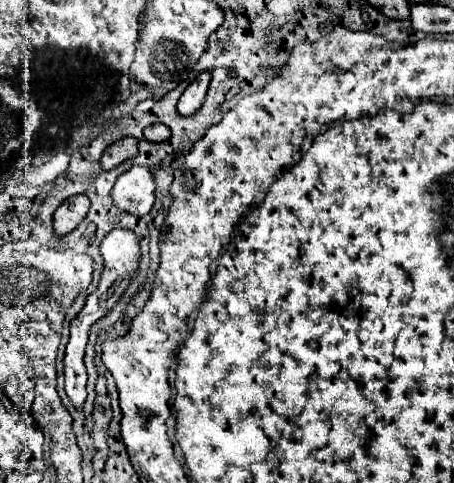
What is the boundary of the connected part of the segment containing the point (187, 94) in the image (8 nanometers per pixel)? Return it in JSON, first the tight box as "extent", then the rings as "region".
{"extent":[177,72,211,116],"region":[[[201,72],[187,86],[187,90],[181,94],[179,104],[177,104],[181,116],[193,116],[203,106],[205,96],[207,96],[207,90],[209,90],[209,80],[211,80],[211,74],[209,72]]]}

